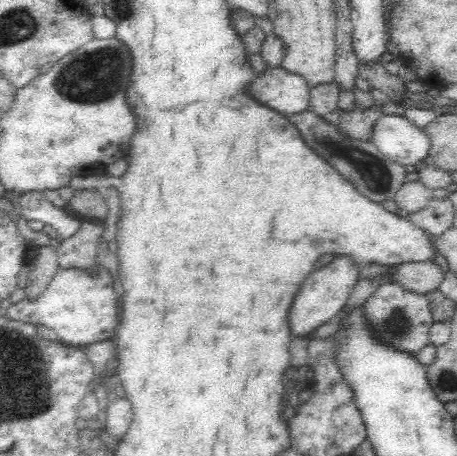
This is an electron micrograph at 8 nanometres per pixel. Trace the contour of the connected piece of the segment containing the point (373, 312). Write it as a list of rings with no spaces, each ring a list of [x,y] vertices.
[[[382,284],[364,303],[364,313],[374,335],[396,349],[415,356],[429,344],[429,331],[435,321],[428,300],[422,294],[404,290],[397,284]]]

